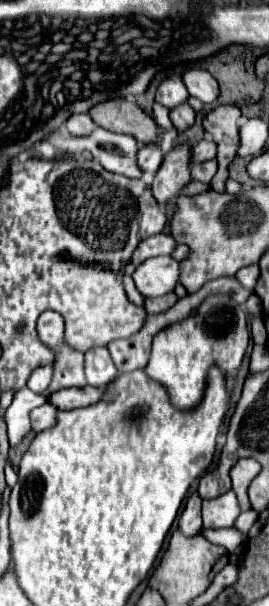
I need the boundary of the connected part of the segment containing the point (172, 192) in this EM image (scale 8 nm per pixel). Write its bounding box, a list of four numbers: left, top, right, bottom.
[152,146,190,208]

